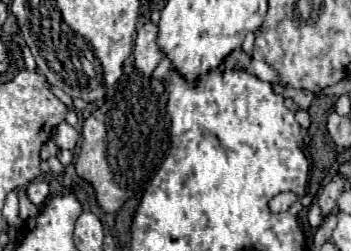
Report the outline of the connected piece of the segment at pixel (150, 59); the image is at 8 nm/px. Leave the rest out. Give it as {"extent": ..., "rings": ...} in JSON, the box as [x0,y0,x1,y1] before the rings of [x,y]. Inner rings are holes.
{"extent":[134,21,164,75],"rings":[[[148,21],[138,29],[138,37],[134,43],[134,59],[136,59],[136,67],[144,73],[150,75],[156,65],[160,63],[160,59],[164,57],[164,53],[158,47],[158,25]]]}

